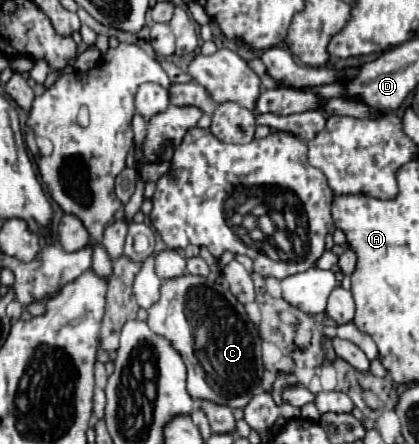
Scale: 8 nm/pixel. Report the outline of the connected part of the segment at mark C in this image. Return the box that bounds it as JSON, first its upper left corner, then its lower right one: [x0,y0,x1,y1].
[148,274,264,408]

